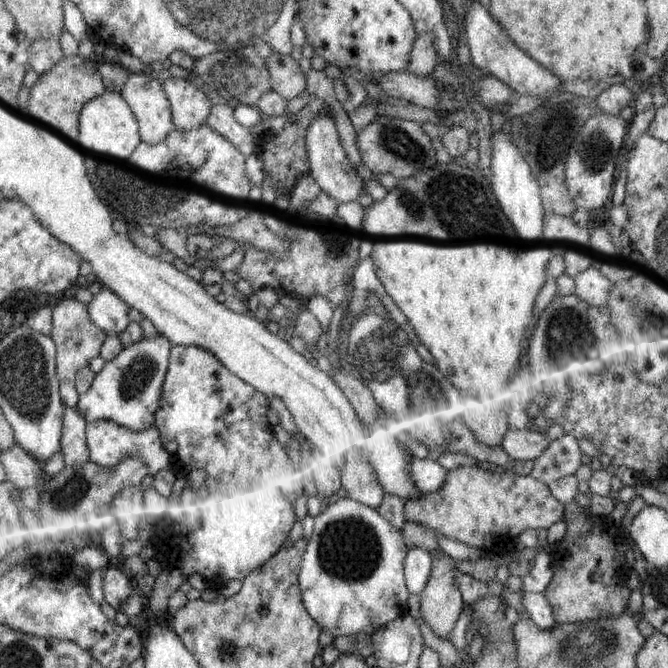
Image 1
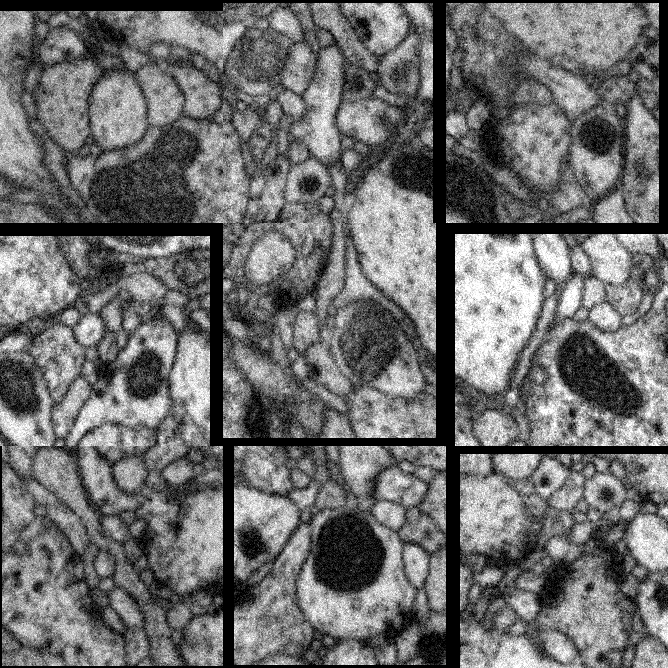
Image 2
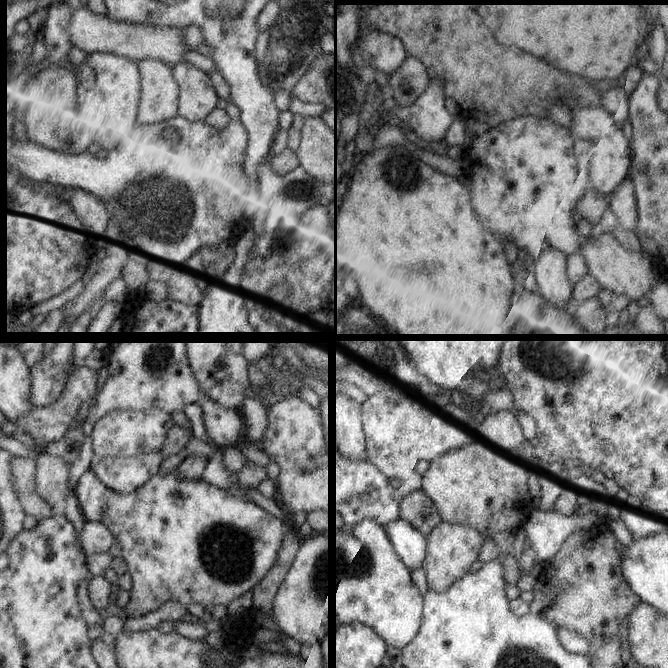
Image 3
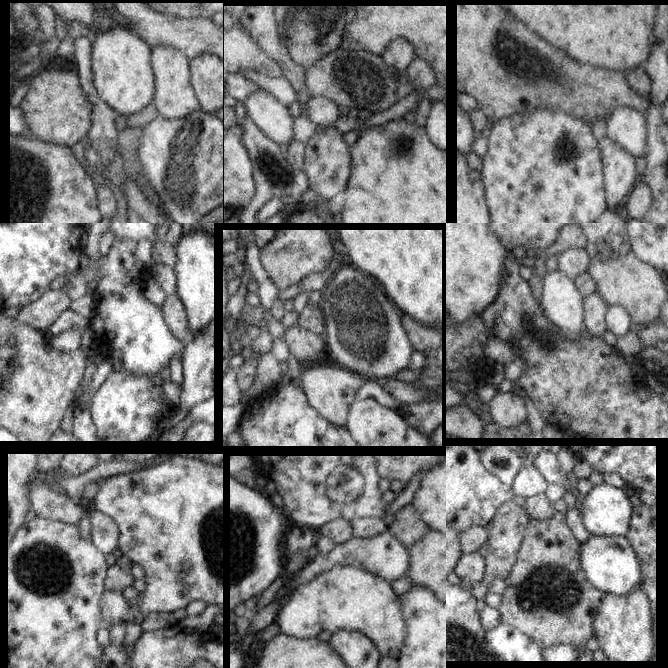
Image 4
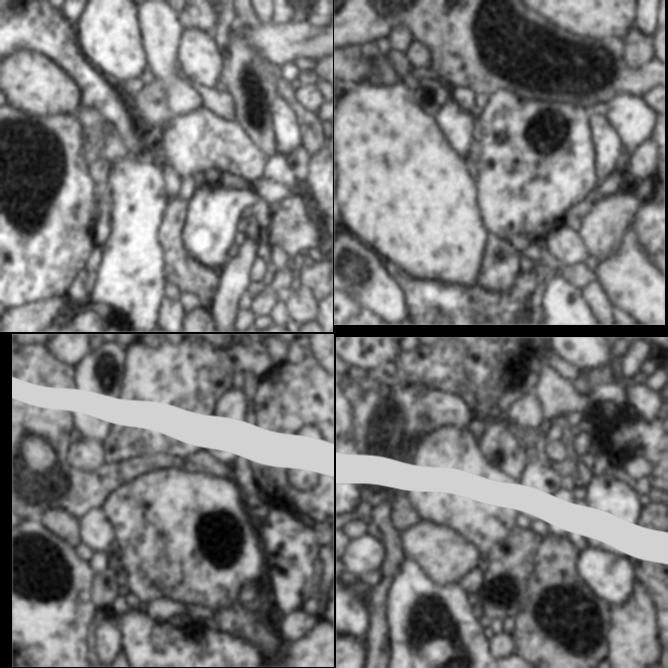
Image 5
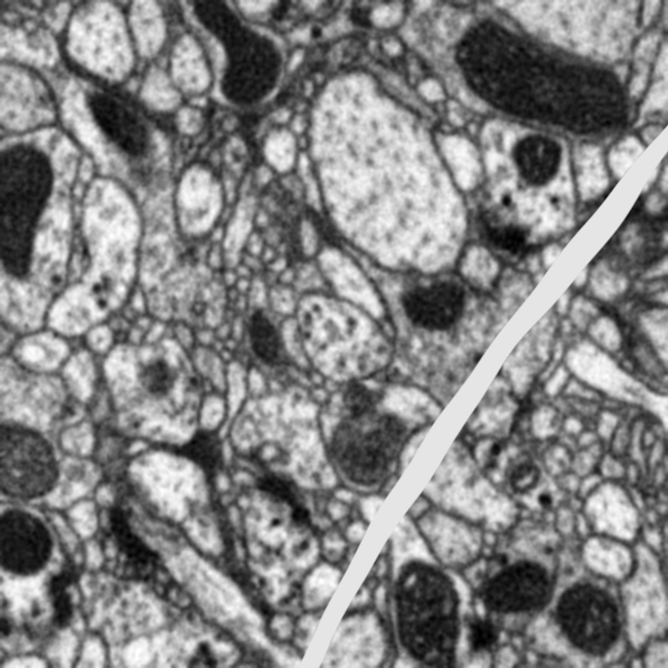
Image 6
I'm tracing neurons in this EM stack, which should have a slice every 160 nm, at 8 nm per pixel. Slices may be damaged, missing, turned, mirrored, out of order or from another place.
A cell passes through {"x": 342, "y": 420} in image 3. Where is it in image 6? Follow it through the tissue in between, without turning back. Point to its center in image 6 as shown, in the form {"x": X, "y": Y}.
{"x": 293, "y": 336}

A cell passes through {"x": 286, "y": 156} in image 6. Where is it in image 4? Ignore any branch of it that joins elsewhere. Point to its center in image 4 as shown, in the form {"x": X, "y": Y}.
{"x": 274, "y": 117}

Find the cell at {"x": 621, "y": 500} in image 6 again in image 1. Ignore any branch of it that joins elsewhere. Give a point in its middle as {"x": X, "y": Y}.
{"x": 659, "y": 537}

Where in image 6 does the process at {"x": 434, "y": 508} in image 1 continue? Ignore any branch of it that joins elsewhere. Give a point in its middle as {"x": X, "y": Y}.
{"x": 449, "y": 477}

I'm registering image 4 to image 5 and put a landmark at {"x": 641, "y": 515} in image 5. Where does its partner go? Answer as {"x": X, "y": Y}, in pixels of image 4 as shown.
{"x": 624, "y": 519}

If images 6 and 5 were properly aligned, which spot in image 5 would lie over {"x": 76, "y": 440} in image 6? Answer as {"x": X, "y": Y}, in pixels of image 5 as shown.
{"x": 87, "y": 450}

